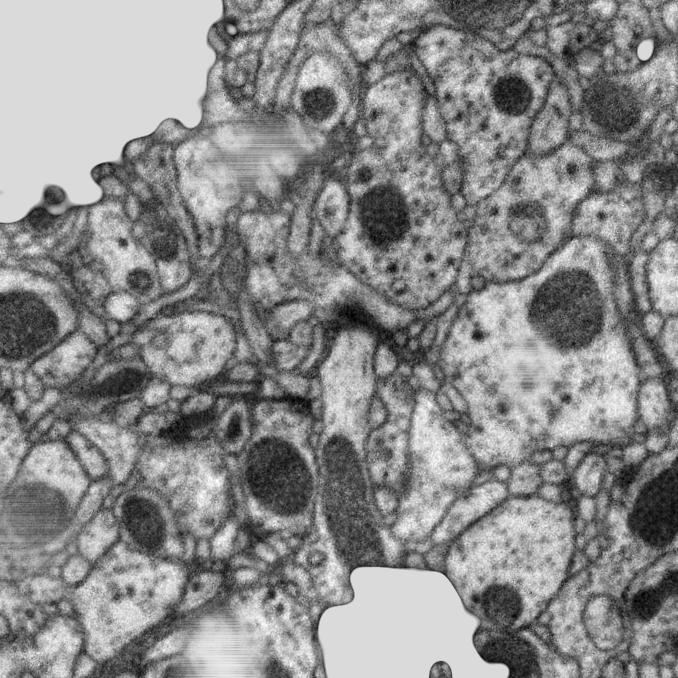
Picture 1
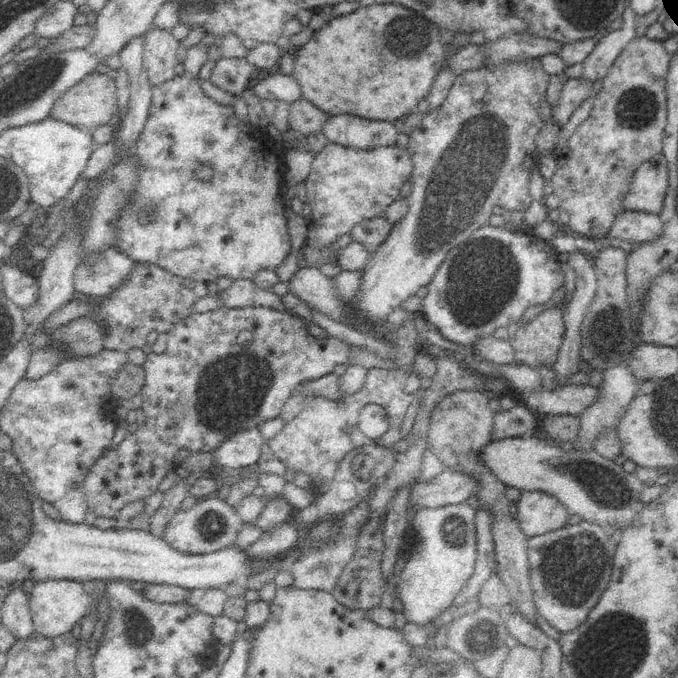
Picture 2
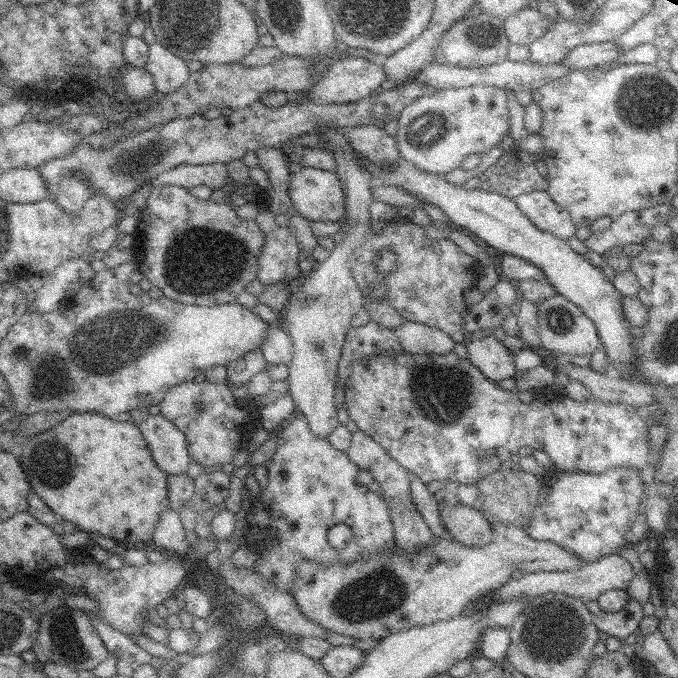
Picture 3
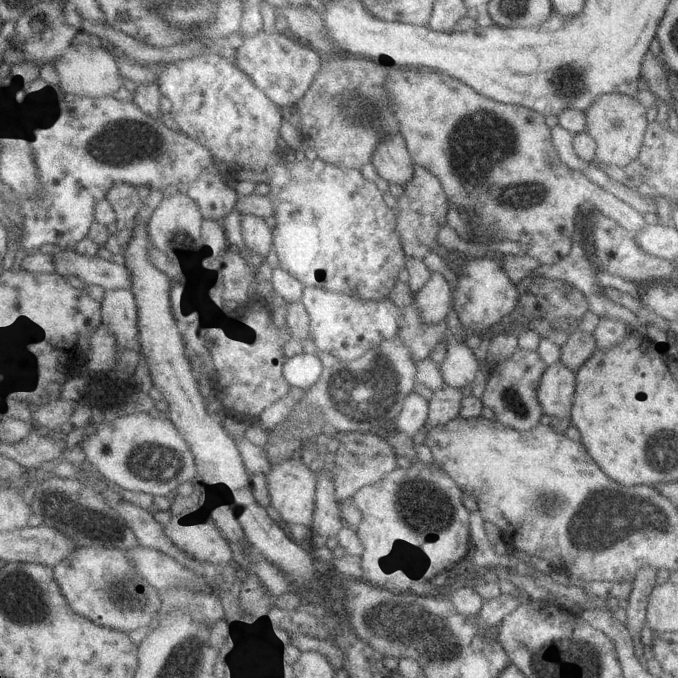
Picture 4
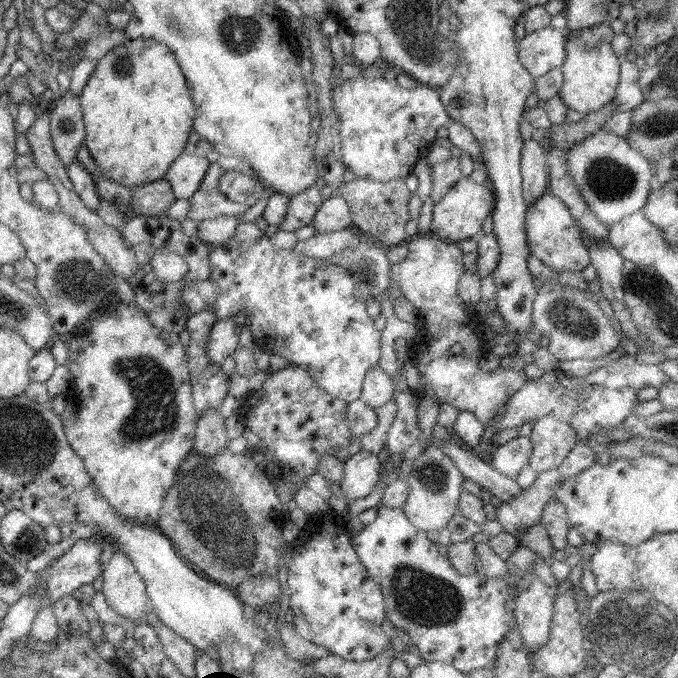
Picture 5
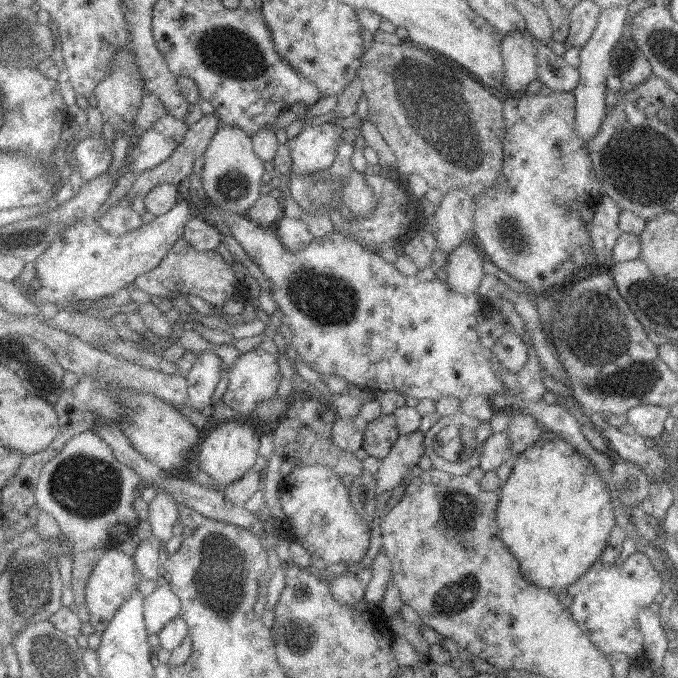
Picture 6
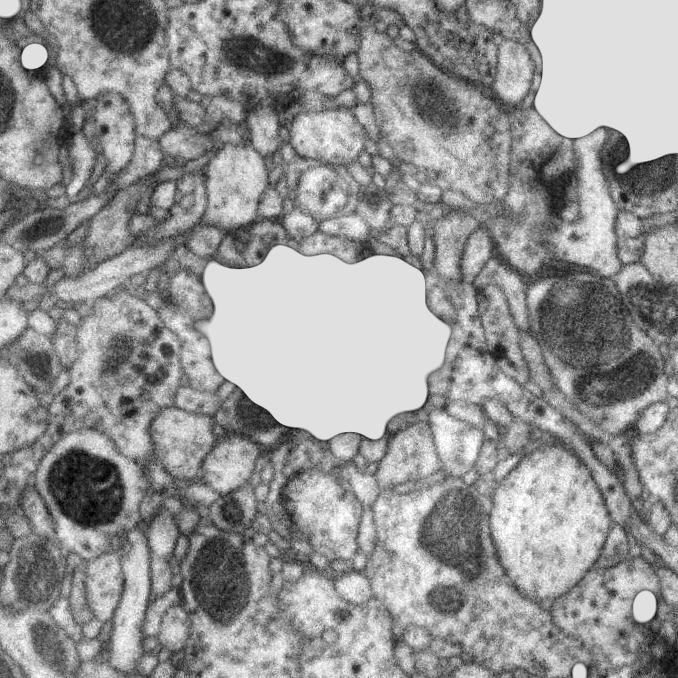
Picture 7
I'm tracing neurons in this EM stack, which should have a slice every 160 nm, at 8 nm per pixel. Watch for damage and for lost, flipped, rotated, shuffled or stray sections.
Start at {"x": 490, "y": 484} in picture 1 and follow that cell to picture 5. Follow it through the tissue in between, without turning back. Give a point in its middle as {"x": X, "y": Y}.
{"x": 186, "y": 174}

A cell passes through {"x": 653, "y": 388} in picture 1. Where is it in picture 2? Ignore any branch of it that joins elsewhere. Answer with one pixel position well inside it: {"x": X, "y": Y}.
{"x": 161, "y": 47}

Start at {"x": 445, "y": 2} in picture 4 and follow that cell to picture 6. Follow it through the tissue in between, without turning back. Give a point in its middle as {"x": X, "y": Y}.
{"x": 584, "y": 16}

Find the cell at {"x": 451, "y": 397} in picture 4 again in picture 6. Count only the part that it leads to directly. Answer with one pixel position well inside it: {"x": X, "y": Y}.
{"x": 380, "y": 435}

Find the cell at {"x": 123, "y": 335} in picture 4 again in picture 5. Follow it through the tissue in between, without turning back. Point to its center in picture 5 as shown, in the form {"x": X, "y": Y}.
{"x": 507, "y": 459}

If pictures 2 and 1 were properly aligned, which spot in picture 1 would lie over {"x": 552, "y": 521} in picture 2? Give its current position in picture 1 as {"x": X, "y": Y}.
{"x": 59, "y": 345}

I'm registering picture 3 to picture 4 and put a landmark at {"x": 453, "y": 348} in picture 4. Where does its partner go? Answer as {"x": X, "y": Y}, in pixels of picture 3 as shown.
{"x": 274, "y": 406}

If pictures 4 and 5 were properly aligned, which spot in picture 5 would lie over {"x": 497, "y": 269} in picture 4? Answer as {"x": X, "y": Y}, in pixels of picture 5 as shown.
{"x": 176, "y": 311}

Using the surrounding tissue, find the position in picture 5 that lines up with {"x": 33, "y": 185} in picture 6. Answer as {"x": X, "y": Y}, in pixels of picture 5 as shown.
{"x": 627, "y": 486}

